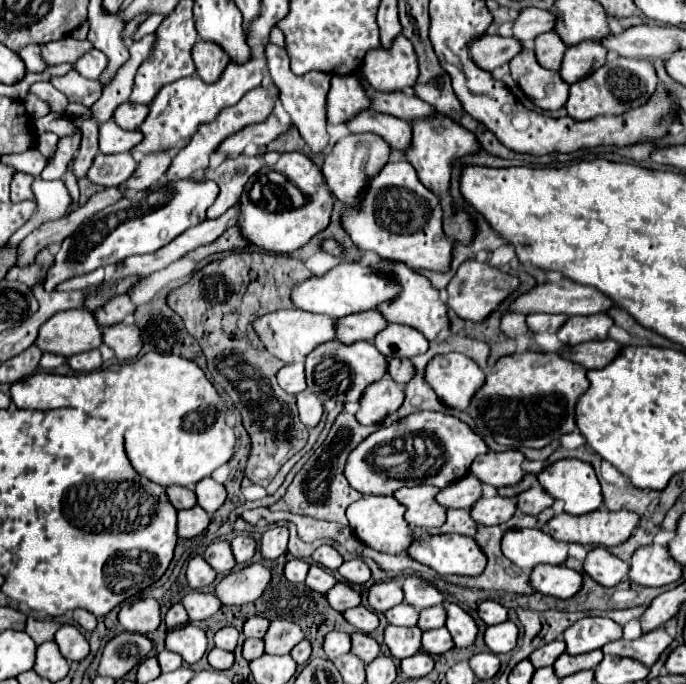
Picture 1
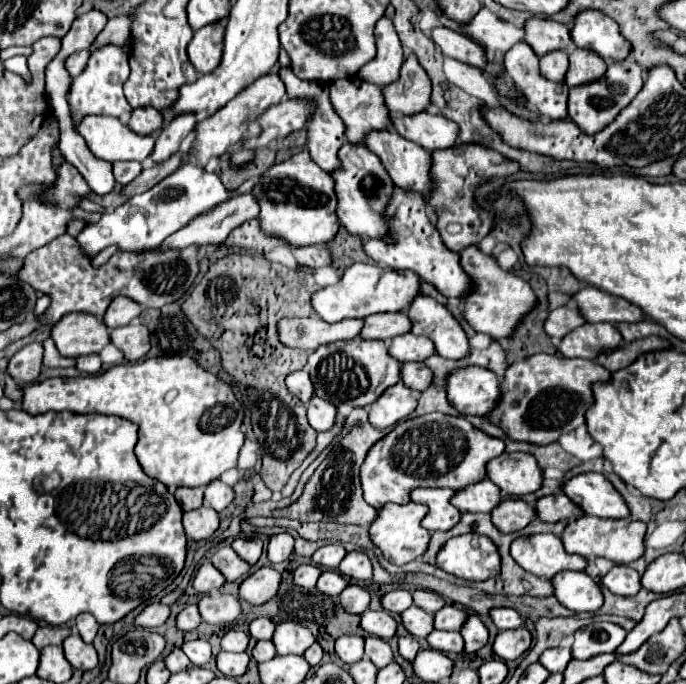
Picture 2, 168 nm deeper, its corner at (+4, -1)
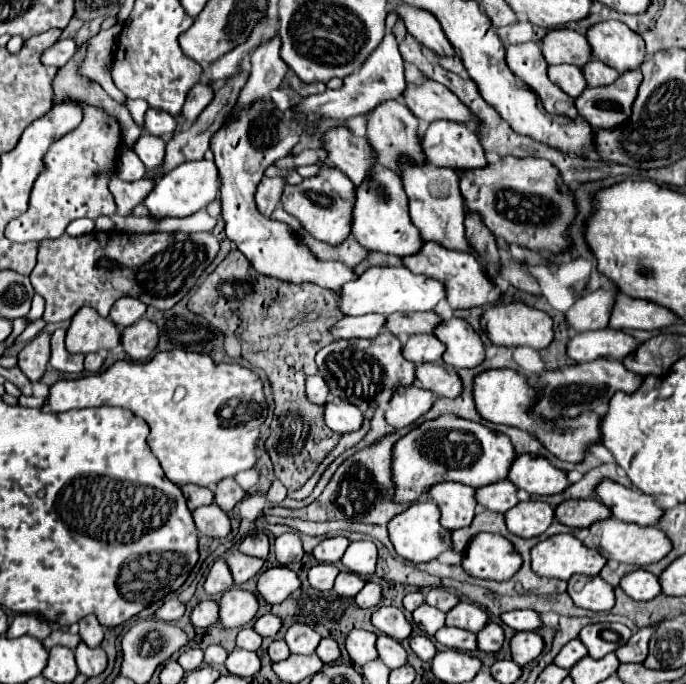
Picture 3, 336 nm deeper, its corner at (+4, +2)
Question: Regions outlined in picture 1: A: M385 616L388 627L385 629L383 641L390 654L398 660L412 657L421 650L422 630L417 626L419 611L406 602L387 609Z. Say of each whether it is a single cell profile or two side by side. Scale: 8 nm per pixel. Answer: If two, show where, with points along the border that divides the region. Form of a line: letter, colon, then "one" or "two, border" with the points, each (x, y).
A: two, border (389, 624), (403, 626), (416, 626)

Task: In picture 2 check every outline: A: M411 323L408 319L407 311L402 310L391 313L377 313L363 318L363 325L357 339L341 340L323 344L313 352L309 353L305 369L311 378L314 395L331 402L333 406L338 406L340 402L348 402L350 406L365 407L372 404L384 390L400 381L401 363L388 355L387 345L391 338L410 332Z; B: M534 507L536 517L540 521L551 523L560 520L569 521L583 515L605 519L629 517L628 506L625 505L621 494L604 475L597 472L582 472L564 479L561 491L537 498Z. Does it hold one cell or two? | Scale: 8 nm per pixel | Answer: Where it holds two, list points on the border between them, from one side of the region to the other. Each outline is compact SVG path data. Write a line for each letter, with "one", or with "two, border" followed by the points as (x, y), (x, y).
A: two, border (359, 337), (382, 339), (387, 342)
B: two, border (561, 490), (572, 502), (583, 514)

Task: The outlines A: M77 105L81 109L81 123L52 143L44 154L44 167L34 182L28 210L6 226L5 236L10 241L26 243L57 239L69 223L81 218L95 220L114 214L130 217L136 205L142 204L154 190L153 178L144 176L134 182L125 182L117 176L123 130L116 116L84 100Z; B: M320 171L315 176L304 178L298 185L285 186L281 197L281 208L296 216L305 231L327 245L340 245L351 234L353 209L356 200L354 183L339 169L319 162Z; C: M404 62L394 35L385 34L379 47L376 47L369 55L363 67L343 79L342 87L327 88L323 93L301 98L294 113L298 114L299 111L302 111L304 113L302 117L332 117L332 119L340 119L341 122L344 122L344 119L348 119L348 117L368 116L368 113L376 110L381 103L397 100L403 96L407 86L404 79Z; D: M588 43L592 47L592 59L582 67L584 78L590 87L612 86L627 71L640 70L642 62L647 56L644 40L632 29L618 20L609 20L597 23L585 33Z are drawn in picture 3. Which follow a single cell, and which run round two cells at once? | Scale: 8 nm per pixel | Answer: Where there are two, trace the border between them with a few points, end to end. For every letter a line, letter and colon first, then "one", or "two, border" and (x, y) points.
A: two, border (115, 173), (110, 177), (108, 190), (113, 196), (117, 213)
B: one
C: one
D: two, border (593, 58), (613, 67), (620, 74)

